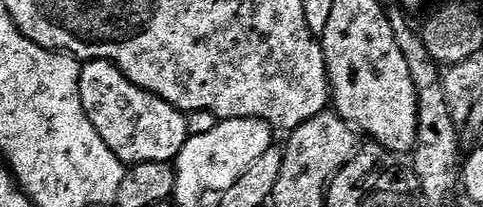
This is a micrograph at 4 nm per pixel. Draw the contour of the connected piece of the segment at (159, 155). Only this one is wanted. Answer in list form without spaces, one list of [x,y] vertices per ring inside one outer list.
[[[88,60],[80,67],[80,106],[114,156],[134,167],[151,162],[171,163],[188,141],[187,120],[181,111],[136,86],[112,62]]]

